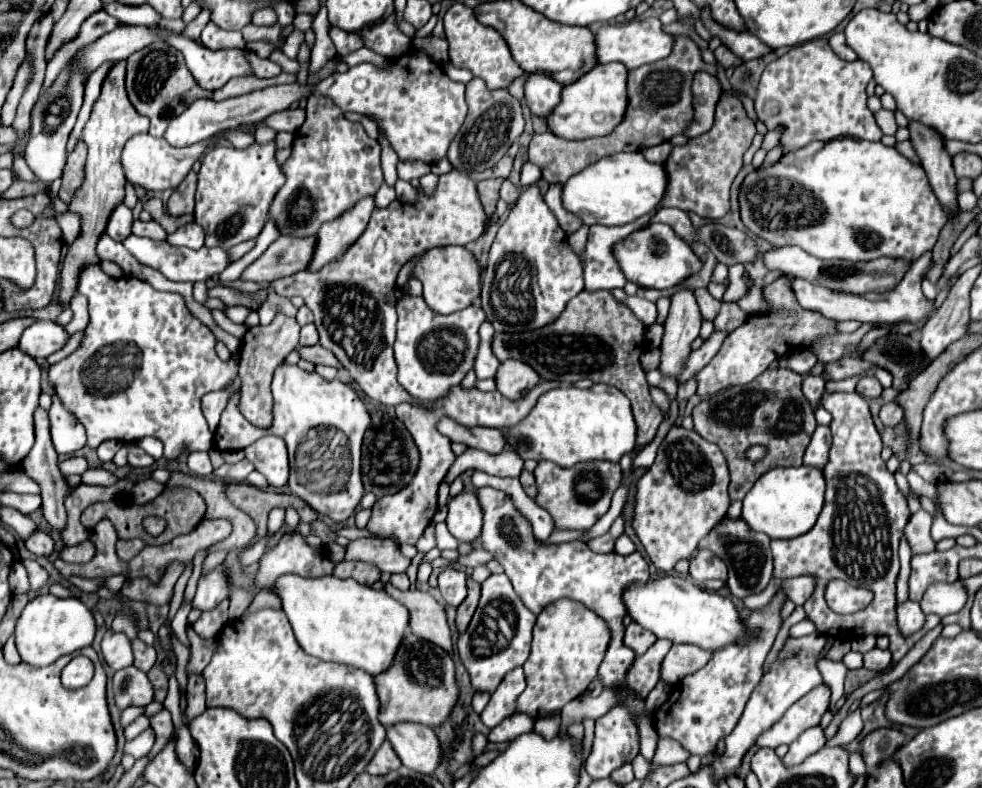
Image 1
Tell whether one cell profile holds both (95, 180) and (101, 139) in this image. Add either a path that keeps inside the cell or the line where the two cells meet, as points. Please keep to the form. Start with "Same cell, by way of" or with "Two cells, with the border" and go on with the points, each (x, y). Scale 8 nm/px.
Same cell, by way of (103, 159)

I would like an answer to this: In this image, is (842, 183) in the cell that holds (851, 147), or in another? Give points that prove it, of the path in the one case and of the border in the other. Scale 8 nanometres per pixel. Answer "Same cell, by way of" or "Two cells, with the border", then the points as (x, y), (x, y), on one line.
Same cell, by way of (848, 165)

